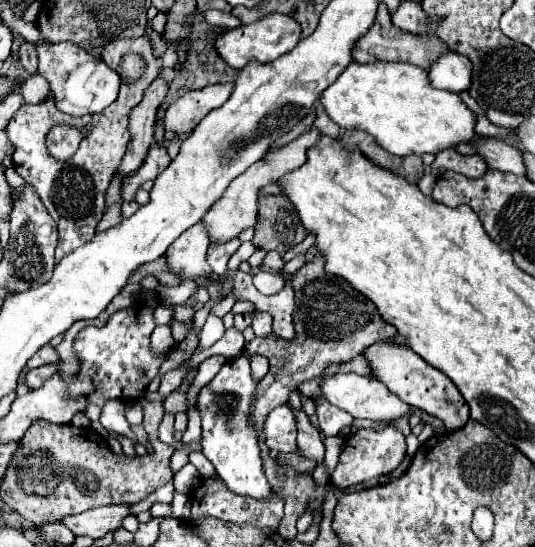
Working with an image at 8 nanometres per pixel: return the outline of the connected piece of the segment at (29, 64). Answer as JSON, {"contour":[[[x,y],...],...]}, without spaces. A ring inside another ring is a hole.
{"contour":[[[23,41],[19,47],[19,63],[29,75],[37,75],[37,45]]]}

